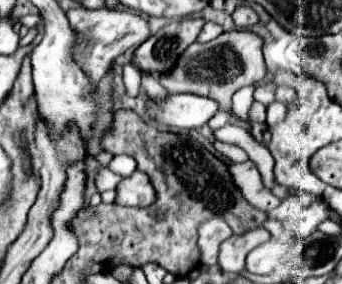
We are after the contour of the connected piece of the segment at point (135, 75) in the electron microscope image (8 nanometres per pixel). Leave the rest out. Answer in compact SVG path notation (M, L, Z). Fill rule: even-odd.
M130 63L124 65L124 85L130 97L136 97L140 93L140 73Z

